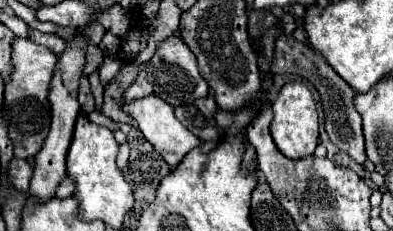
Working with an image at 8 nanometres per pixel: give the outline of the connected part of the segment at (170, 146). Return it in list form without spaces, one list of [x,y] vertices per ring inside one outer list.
[[[145,96],[145,98],[139,98],[139,100],[133,100],[133,102],[123,102],[123,112],[125,114],[129,114],[135,122],[137,122],[137,126],[139,126],[139,130],[143,132],[143,136],[145,136],[145,140],[147,142],[151,142],[153,144],[153,148],[165,158],[165,162],[169,164],[169,166],[177,166],[183,158],[185,158],[185,154],[191,150],[191,148],[195,148],[195,146],[199,146],[201,144],[201,140],[197,140],[197,136],[193,136],[193,132],[189,132],[187,128],[183,128],[181,126],[181,122],[173,116],[173,106],[169,106],[165,100],[161,100],[159,96]]]

